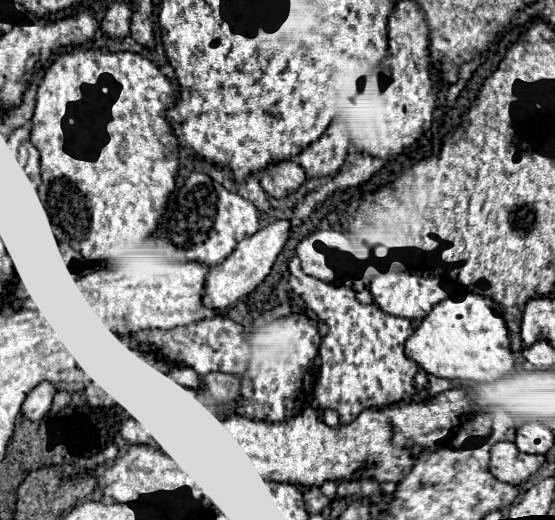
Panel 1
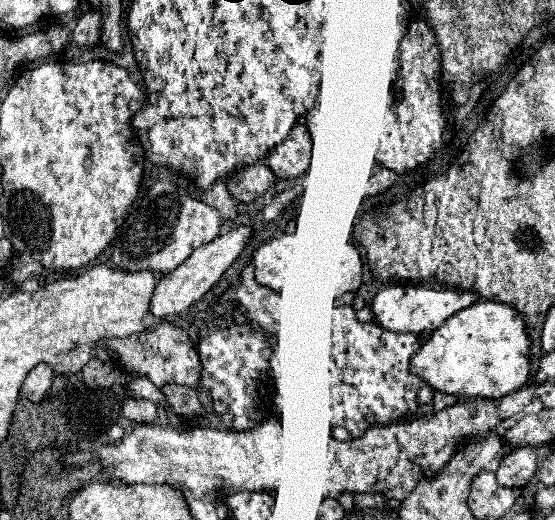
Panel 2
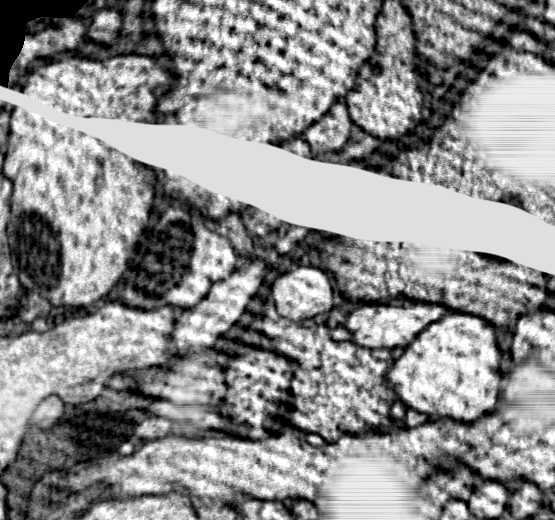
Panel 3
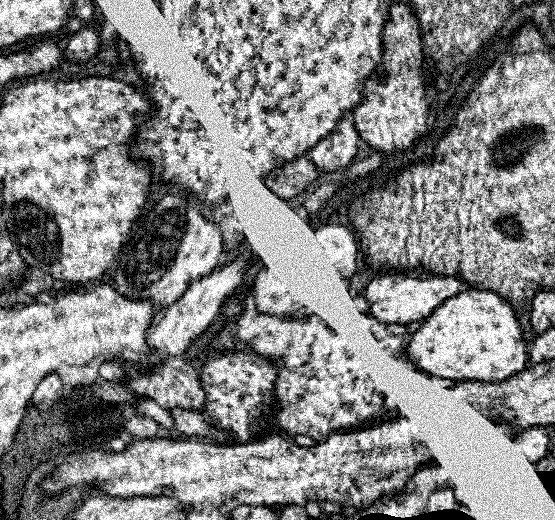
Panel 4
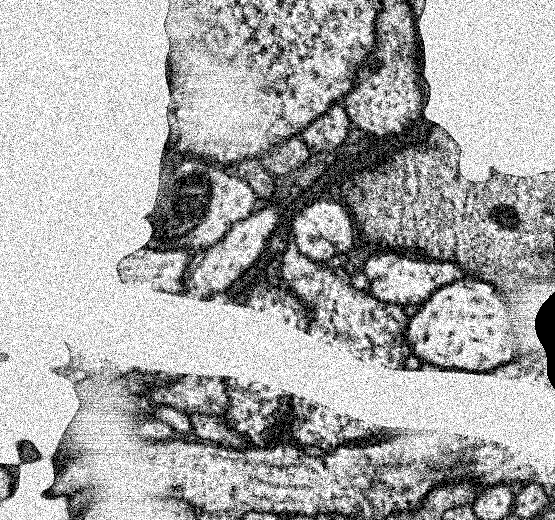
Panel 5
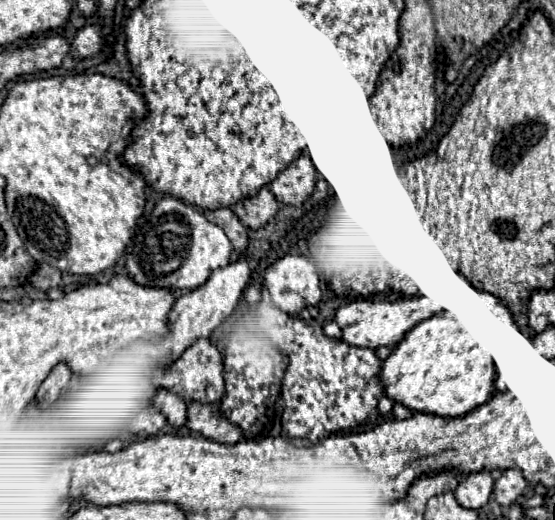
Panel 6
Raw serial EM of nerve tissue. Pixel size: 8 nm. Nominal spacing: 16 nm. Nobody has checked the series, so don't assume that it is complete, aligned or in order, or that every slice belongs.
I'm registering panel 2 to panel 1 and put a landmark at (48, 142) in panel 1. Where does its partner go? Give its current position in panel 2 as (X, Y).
(11, 156)

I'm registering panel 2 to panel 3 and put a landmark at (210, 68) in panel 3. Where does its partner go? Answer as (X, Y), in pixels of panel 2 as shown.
(175, 93)

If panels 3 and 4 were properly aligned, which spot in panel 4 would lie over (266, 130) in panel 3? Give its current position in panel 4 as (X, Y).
(267, 151)

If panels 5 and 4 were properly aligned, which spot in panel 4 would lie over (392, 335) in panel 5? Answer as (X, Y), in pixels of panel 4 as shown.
(395, 353)

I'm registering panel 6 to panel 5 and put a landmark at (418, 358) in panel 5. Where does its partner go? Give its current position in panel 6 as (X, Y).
(390, 401)

